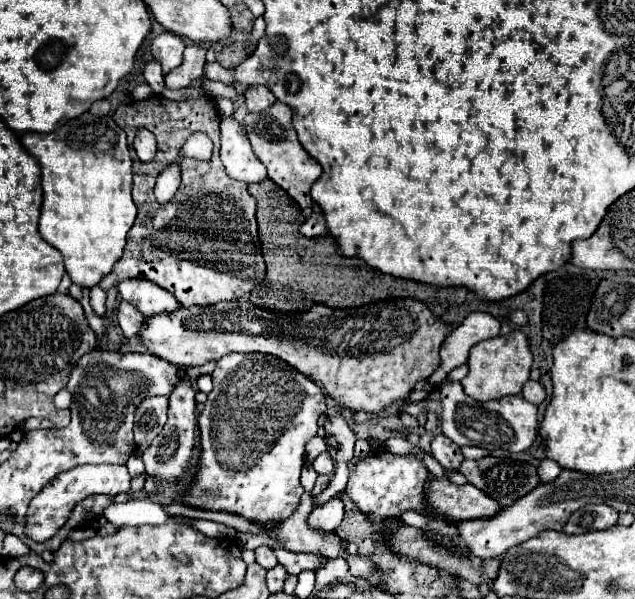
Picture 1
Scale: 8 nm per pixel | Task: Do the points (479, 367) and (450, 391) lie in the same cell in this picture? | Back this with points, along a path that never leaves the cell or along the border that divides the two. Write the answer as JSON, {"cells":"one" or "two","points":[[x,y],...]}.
{"cells":"two","points":[[461,382],[467,396],[479,402],[487,403],[491,400],[502,400],[505,396],[521,395]]}

